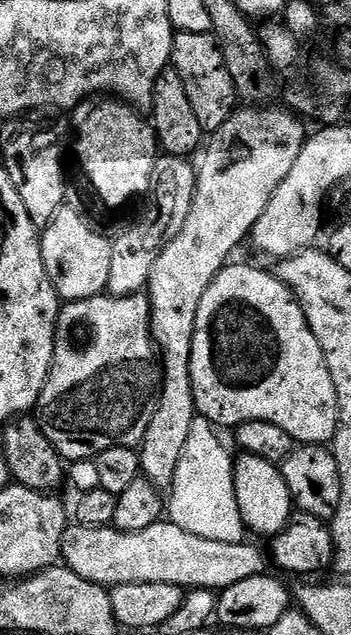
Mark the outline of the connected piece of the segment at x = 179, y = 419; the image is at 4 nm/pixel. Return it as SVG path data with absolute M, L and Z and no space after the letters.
M244 105L233 111L232 116L222 125L222 129L211 132L196 167L196 192L190 213L178 229L178 233L162 249L158 261L154 261L154 269L148 274L146 294L152 306L152 341L156 344L158 358L162 364L162 382L160 384L160 400L156 402L154 417L150 417L150 425L144 434L144 442L139 448L140 471L143 478L153 483L158 489L171 488L174 473L178 469L178 457L182 457L182 449L186 447L186 437L190 435L190 425L198 417L194 393L192 392L192 374L190 373L190 357L192 356L192 338L194 337L194 321L198 317L198 305L202 301L202 293L210 289L210 281L223 267L227 267L236 246L247 240L252 226L262 217L274 189L282 181L286 181L286 173L294 169L294 161L298 161L298 153L302 153L302 145L306 138L306 130L299 123L291 110L272 105Z

